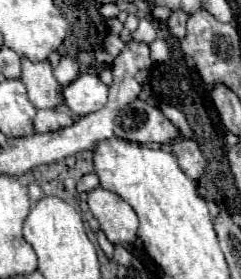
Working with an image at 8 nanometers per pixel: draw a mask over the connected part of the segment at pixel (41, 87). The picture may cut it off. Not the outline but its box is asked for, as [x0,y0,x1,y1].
[21,57,61,109]

